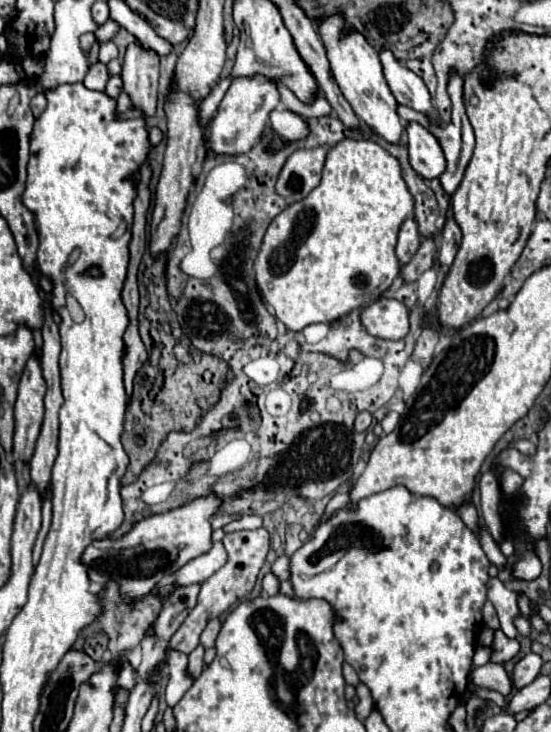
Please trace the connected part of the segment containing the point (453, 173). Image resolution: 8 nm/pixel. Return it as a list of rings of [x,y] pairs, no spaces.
[[[452,74],[452,76],[450,76],[448,94],[450,94],[450,100],[452,100],[452,120],[450,120],[450,124],[446,124],[446,126],[434,126],[424,114],[414,112],[414,110],[408,108],[408,106],[398,106],[396,110],[398,110],[398,116],[400,116],[402,120],[406,120],[406,122],[418,122],[418,124],[426,126],[426,128],[434,134],[434,138],[440,142],[442,152],[444,152],[444,156],[446,156],[446,170],[442,172],[440,182],[442,182],[444,190],[446,190],[448,194],[452,194],[452,192],[458,188],[458,182],[462,180],[462,174],[464,174],[464,170],[466,170],[466,162],[470,162],[470,156],[472,156],[472,150],[474,150],[474,130],[470,130],[470,122],[468,122],[468,118],[466,118],[466,110],[464,110],[464,102],[462,102],[462,76],[460,76],[460,74]]]

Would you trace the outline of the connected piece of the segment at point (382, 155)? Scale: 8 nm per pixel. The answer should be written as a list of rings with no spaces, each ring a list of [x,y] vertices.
[[[340,140],[328,150],[320,184],[306,198],[282,210],[264,234],[260,254],[254,262],[256,282],[264,302],[288,330],[300,332],[308,324],[340,320],[354,308],[374,300],[380,294],[380,286],[386,290],[400,272],[394,246],[400,224],[412,216],[412,210],[414,198],[402,178],[398,158],[372,140]]]

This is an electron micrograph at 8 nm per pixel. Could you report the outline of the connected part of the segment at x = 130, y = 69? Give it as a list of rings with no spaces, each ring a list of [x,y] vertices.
[[[130,44],[122,66],[122,88],[130,96],[132,108],[140,110],[144,116],[156,114],[156,94],[158,94],[158,54],[152,50],[142,50],[138,44]]]

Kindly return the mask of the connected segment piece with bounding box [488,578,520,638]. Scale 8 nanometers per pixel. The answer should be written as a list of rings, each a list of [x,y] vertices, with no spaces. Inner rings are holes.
[[[492,578],[488,582],[488,600],[494,604],[498,620],[500,620],[500,628],[508,638],[516,638],[518,630],[514,628],[512,620],[514,616],[520,614],[518,604],[516,604],[516,592],[508,590],[498,578]]]

